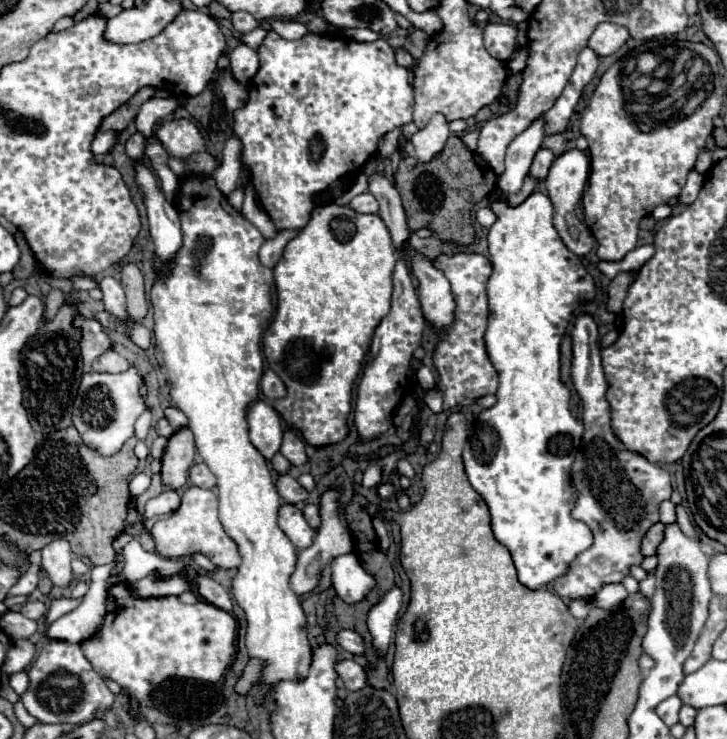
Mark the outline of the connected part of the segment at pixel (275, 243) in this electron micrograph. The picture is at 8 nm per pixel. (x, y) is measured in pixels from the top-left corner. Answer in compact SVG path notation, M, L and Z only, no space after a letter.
M283 230L278 232L276 238L272 240L266 240L260 248L260 262L266 266L266 268L274 268L276 262L280 260L282 256L282 250L286 246L286 242L289 242L294 236L298 234L297 230Z

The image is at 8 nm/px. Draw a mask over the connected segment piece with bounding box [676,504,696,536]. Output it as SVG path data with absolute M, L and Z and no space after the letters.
M676 504L676 522L678 522L680 530L686 536L696 536L696 530L694 530L694 526L692 526L692 522L688 518L688 512L686 512L686 508L682 504Z

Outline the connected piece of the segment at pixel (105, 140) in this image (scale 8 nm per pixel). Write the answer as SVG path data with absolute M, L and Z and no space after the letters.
M108 130L108 132L98 132L94 142L92 142L92 152L94 154L106 154L114 144L116 144L116 138L120 136L118 130Z

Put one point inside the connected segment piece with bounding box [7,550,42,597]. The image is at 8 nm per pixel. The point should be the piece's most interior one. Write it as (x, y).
(28, 581)

